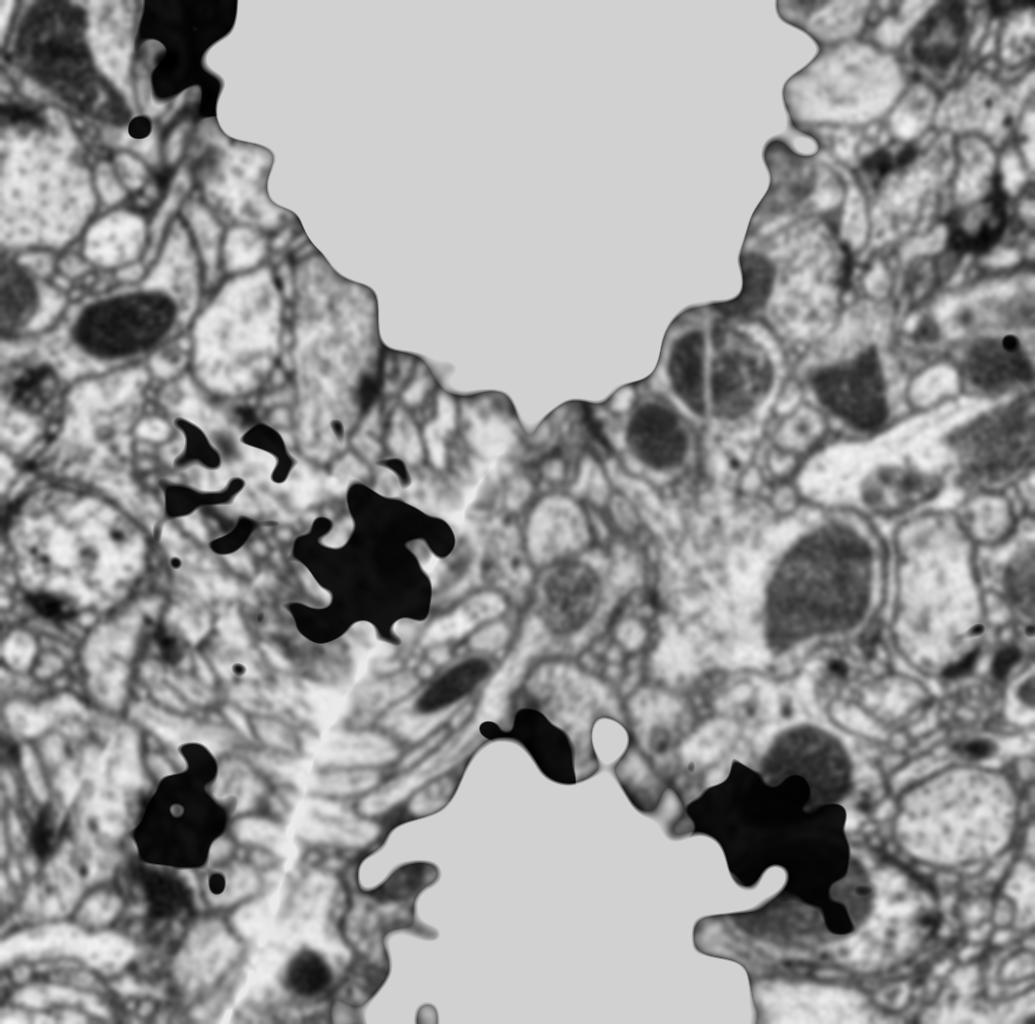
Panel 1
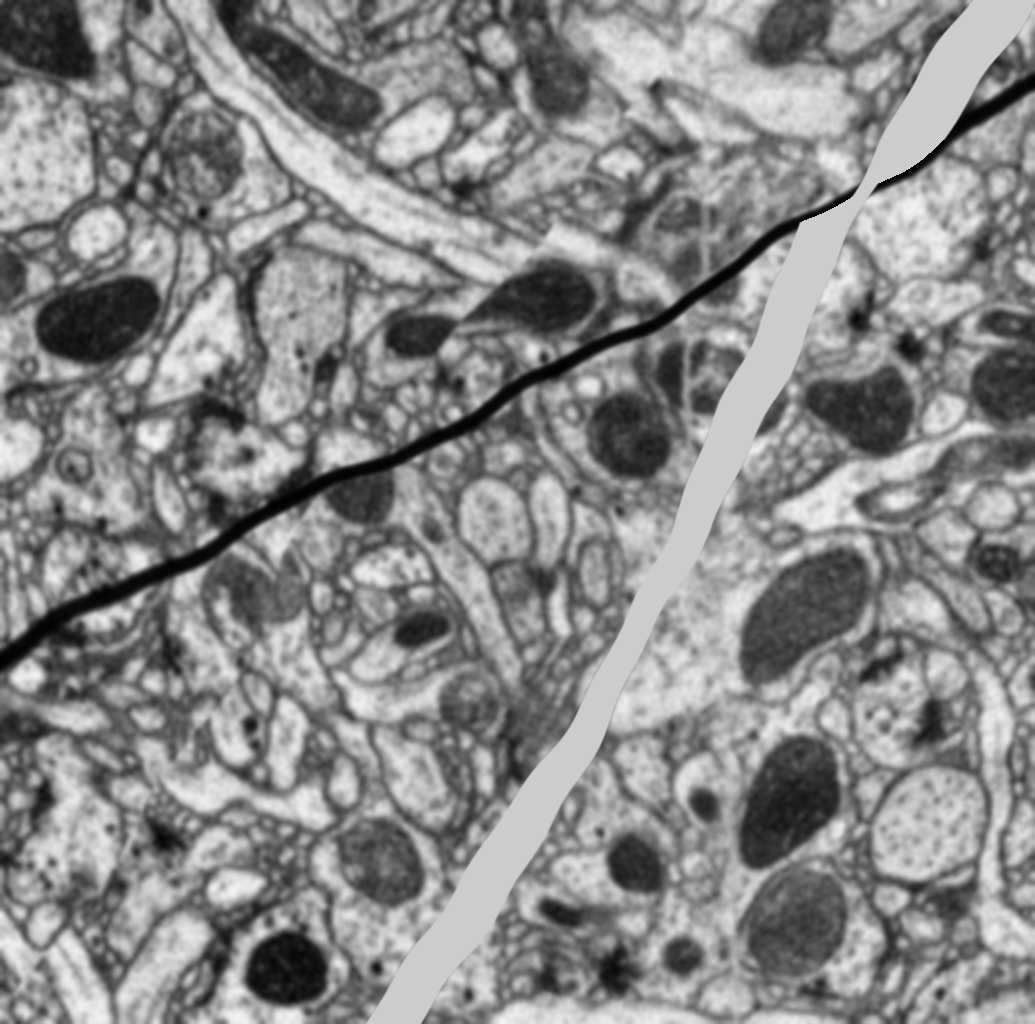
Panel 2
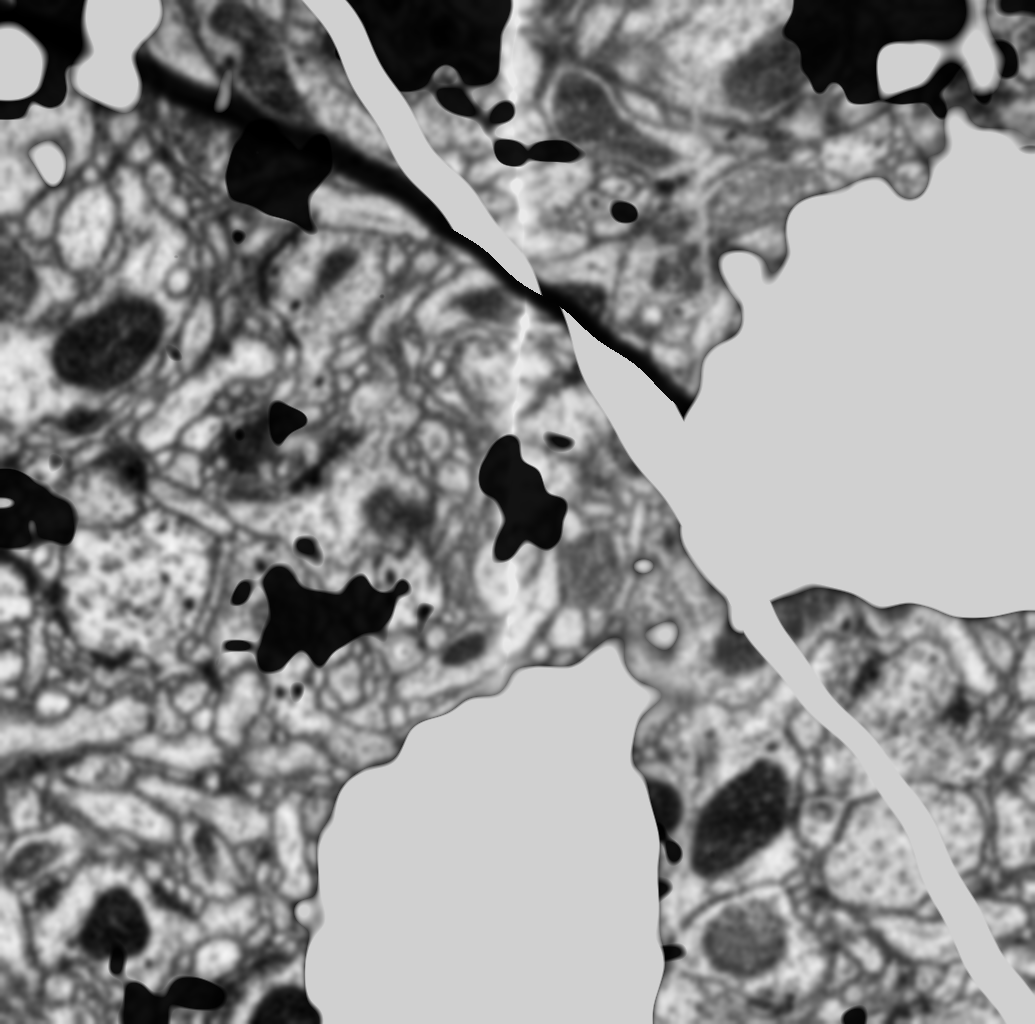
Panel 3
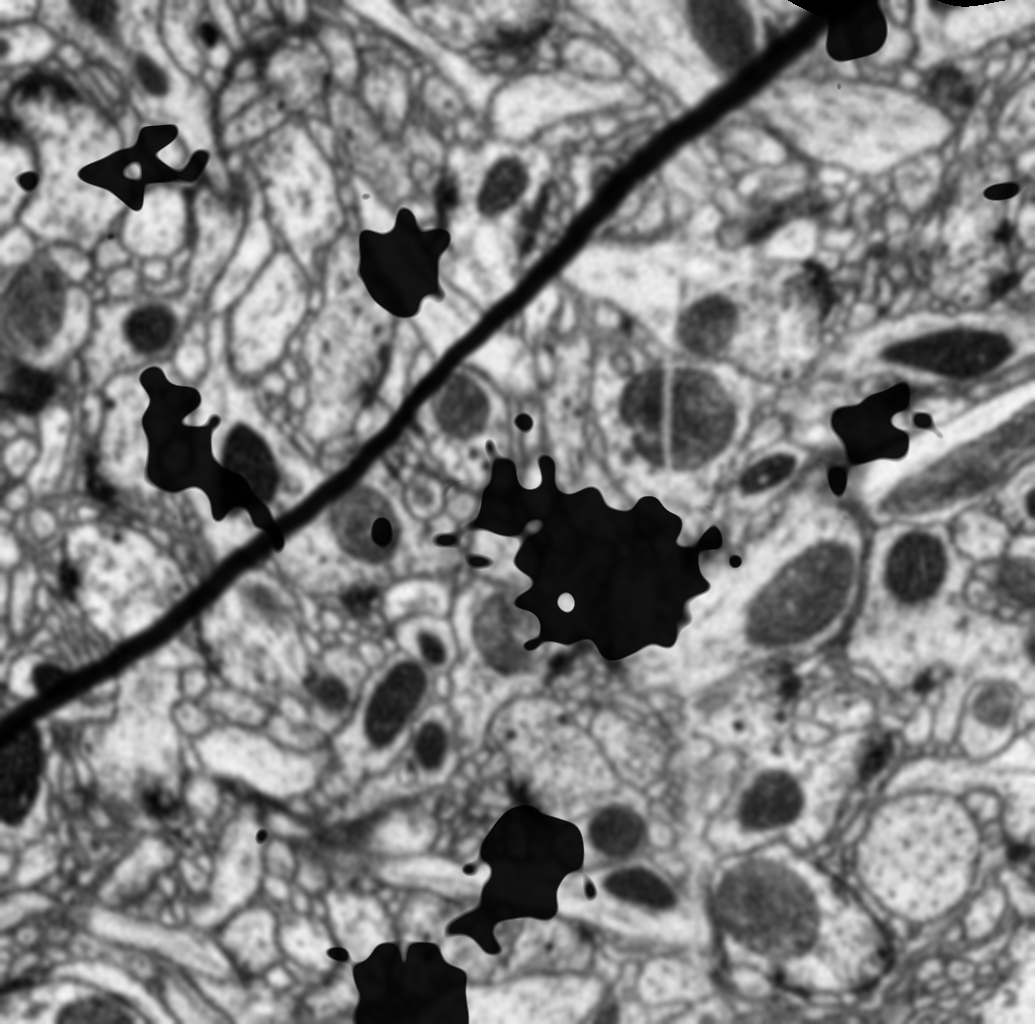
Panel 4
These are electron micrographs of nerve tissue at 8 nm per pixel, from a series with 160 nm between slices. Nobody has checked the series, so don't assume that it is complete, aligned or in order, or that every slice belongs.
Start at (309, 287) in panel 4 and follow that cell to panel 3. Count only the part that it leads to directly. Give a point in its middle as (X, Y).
(237, 358)

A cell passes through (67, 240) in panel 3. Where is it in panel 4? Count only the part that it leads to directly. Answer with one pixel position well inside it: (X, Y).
(157, 224)

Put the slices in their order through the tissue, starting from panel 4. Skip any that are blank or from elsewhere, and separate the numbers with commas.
4, 1, 2, 3

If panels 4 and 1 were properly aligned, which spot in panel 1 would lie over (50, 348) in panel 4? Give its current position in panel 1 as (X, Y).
(18, 344)

